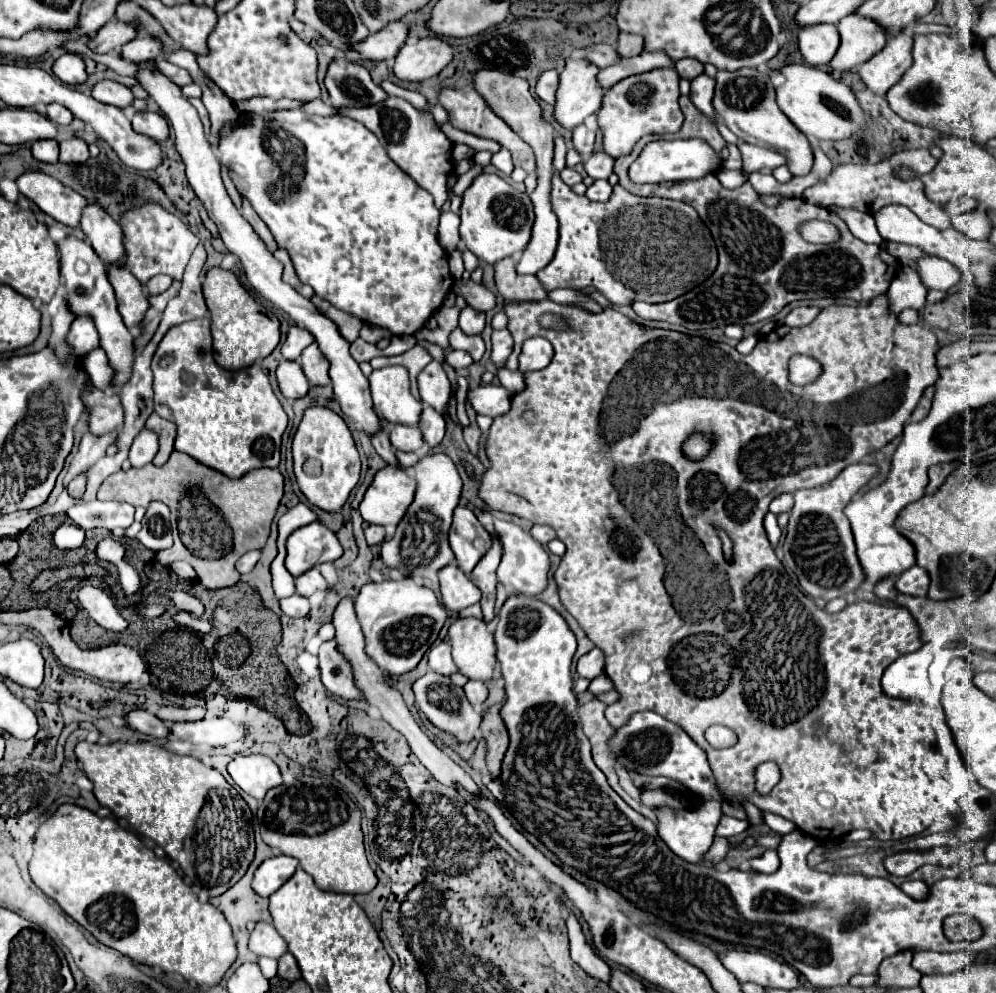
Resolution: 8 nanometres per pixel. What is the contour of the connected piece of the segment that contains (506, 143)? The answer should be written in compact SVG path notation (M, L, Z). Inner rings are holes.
M447 88L439 94L439 102L447 110L449 120L455 128L459 128L463 132L469 132L469 134L475 134L479 138L495 140L503 148L509 148L511 154L513 154L513 164L529 172L527 182L535 182L535 154L531 152L529 144L523 142L503 120L499 120L499 116L495 116L495 112L491 112L491 108L487 108L487 102L483 100L483 96L477 96L475 90L449 90Z

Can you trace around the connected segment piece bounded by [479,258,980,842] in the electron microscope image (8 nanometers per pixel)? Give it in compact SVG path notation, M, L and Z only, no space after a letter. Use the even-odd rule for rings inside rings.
M505 258L499 264L495 264L495 284L499 294L505 300L523 300L521 304L507 304L505 306L505 314L509 316L509 332L515 340L513 344L513 352L507 360L507 368L509 370L517 370L519 368L519 354L521 354L521 344L527 338L533 336L543 336L547 338L553 348L555 348L555 356L551 360L551 364L539 372L525 372L525 390L517 392L511 398L511 410L505 412L503 416L493 418L493 424L489 428L487 434L487 442L485 442L485 452L487 458L491 462L491 466L485 470L485 474L479 480L479 498L487 504L489 510L501 510L519 518L525 518L533 524L547 524L557 532L557 538L567 546L567 552L559 564L559 568L555 570L553 578L557 582L559 588L559 598L561 604L567 608L567 612L579 622L579 626L585 630L585 634L591 638L591 642L603 650L605 654L605 674L613 680L615 690L619 692L619 700L613 702L611 706L607 706L605 710L605 718L609 720L609 724L613 728L619 728L627 722L627 718L633 712L639 710L653 710L657 714L661 714L663 718L667 718L669 722L675 722L677 726L681 726L707 754L711 770L713 770L713 778L715 778L715 786L719 790L719 794L723 796L723 800L727 802L751 802L755 804L759 810L763 812L771 812L777 816L783 816L787 820L791 820L803 834L813 836L821 842L831 842L837 840L839 836L845 836L851 830L857 828L867 828L873 832L873 836L877 840L901 840L907 836L917 836L923 830L927 830L937 818L945 816L947 808L943 806L943 802L951 802L951 797L954 794L963 794L966 783L976 783L980 786L975 776L970 769L967 769L963 763L963 758L957 754L955 760L945 760L939 752L939 746L935 744L935 732L929 724L931 714L927 712L927 708L919 702L919 700L911 700L911 698L889 698L883 694L881 690L881 676L885 672L885 668L895 662L899 656L909 654L909 652L917 652L921 646L929 644L931 648L937 646L943 652L953 652L951 654L937 654L937 658L931 664L931 674L935 676L935 680L943 680L941 686L941 694L945 686L944 674L939 676L940 669L944 665L951 662L957 657L968 659L968 654L977 650L969 648L969 645L961 643L939 642L933 636L933 642L923 643L919 640L919 626L913 620L913 616L909 614L907 608L901 606L881 606L881 604L871 604L871 602L855 602L849 604L847 608L843 608L837 614L829 614L825 610L821 610L811 598L807 598L805 594L799 592L799 588L791 582L791 578L787 576L781 560L775 556L775 550L771 548L769 540L761 540L761 528L763 528L763 516L769 510L769 504L775 496L779 494L793 494L795 490L803 490L803 488L815 488L821 484L831 482L845 466L861 462L863 456L871 454L873 450L883 448L885 444L889 444L895 436L899 436L903 432L905 422L909 420L913 408L917 406L923 390L927 386L931 386L937 380L937 366L935 366L935 352L937 352L937 338L931 330L923 328L921 324L913 324L913 326L903 326L897 322L897 316L887 312L887 298L885 294L875 298L871 304L867 306L829 306L825 310L819 312L819 316L801 328L787 328L787 326L777 326L771 334L763 336L755 350L749 356L739 354L735 348L731 348L729 344L721 344L721 342L709 342L703 338L695 338L695 336L687 336L681 332L671 332L671 330L659 330L659 328L645 328L635 324L633 320L629 320L627 316L623 316L621 312L613 310L613 308L605 308L601 314L589 312L581 306L575 304L557 304L551 302L545 294L533 296L537 302L531 304L531 290L543 290L543 286L539 284L539 280L535 280L535 276L519 276L515 272L515 260L513 258ZM545 312L553 312L553 314L561 314L561 316L569 316L569 326L573 326L571 330L565 332L555 332L555 330L543 330L537 324L537 318ZM795 354L805 354L811 356L813 360L817 360L823 368L823 372L809 384L805 386L797 386L789 382L789 358ZM701 426L707 426L707 432L711 432L717 440L715 448L711 450L711 454L701 460L701 462L689 462L683 454L681 454L681 444L683 440L693 432L699 430ZM715 528L723 528L729 538L733 540L733 558L731 562L725 562L723 552L721 552L721 542L717 538ZM661 536L669 536L671 544L665 542L665 538ZM723 570L727 576L727 592L731 592L731 600L727 600L727 608L723 608L723 612L715 612L715 616L711 616L711 620L683 620L689 618L689 606L711 606L713 602L713 580L719 580L717 576L723 576ZM635 668L639 680L645 680L643 684L635 684L629 676L629 670ZM713 724L721 724L731 728L737 734L737 744L725 750L717 750L711 748L709 742L705 740L705 730ZM773 760L777 762L777 766L781 768L781 780L779 784L771 790L771 794L763 796L755 790L755 766L759 766L761 762ZM820 802L827 802L827 806L831 808L823 808Z

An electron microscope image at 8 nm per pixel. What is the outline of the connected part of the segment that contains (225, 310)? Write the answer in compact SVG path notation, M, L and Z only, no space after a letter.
M211 268L203 282L203 296L211 312L211 334L213 334L213 356L215 362L225 370L239 370L267 358L279 344L279 320L273 312L259 306L253 296L239 284L233 272L223 268Z

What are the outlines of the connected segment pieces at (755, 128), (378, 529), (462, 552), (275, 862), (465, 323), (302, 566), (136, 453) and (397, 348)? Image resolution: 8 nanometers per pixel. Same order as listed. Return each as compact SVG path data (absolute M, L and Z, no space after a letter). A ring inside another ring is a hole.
M741 68L737 72L717 72L717 88L715 88L713 106L717 110L717 116L723 120L723 124L739 140L781 152L783 156L787 156L787 168L791 168L793 176L809 174L813 166L811 144L807 136L799 132L795 124L791 124L791 120L787 120L787 116L777 106L775 88L767 74L761 74L753 68Z
M367 526L367 528L365 528L365 538L367 538L367 544L369 544L369 546L381 544L383 538L385 538L383 526Z
M457 506L453 512L453 524L449 530L449 544L455 552L459 568L469 574L473 566L491 546L491 536L479 524L477 516L463 506Z
M275 856L265 860L253 878L253 890L259 896L271 896L275 890L279 890L297 870L297 860L291 856Z
M471 306L461 308L459 312L459 328L465 334L481 334L485 328L485 312L475 310Z
M311 522L287 538L285 568L291 576L299 576L317 564L337 560L341 554L343 550L337 536L323 524Z
M141 430L141 434L135 438L131 450L129 450L129 462L133 468L141 468L145 464L149 464L153 460L153 456L157 454L157 436L151 430Z
M393 336L391 344L383 350L383 354L387 354L387 356L401 354L401 352L407 352L413 346L415 346L415 336Z

